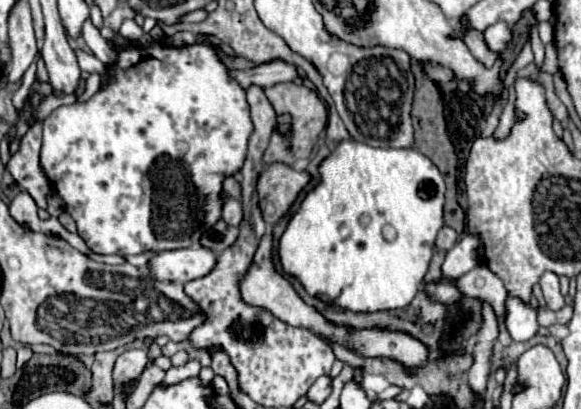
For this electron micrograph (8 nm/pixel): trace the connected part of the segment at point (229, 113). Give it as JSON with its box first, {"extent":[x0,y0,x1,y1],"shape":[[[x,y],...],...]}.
{"extent":[41,44,251,256],"shape":[[[151,44],[147,48],[133,46],[119,52],[117,64],[111,68],[109,84],[103,90],[99,90],[91,100],[73,106],[59,106],[55,112],[51,112],[51,116],[43,120],[41,164],[51,180],[51,186],[65,200],[65,210],[73,216],[79,236],[93,252],[129,256],[129,254],[141,254],[145,250],[151,252],[175,250],[175,248],[197,246],[201,236],[197,232],[211,228],[211,224],[215,224],[215,220],[221,218],[219,208],[223,202],[219,200],[219,192],[223,192],[221,188],[223,178],[239,172],[239,168],[243,166],[243,152],[247,152],[249,136],[251,136],[251,118],[245,100],[245,90],[239,88],[239,84],[235,84],[235,80],[227,76],[227,70],[221,64],[213,46],[209,44],[193,44],[185,48],[167,48],[161,44]]]}

